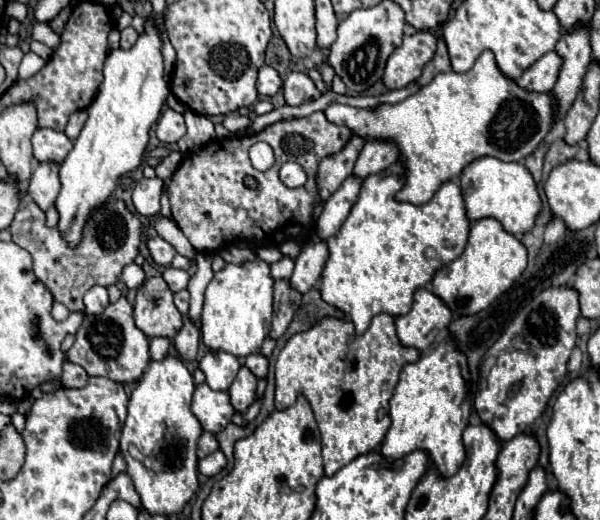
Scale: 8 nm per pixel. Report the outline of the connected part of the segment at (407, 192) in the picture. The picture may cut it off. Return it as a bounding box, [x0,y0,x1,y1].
[323,50,557,204]

